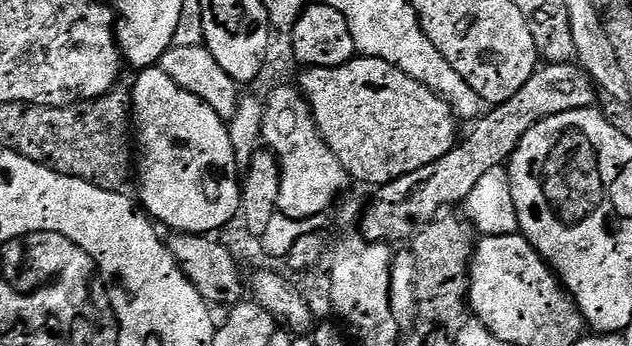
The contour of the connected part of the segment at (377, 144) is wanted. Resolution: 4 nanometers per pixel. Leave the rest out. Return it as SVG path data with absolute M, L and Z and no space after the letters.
M356 55L332 69L302 70L297 88L307 101L323 142L337 155L348 178L378 187L441 159L457 143L454 111L437 94L385 59Z

